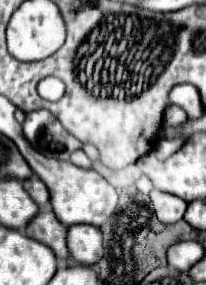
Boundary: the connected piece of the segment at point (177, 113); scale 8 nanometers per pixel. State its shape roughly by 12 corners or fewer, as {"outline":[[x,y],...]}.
{"outline":[[169,106],[163,114],[163,126],[181,126],[187,114],[179,106]]}

